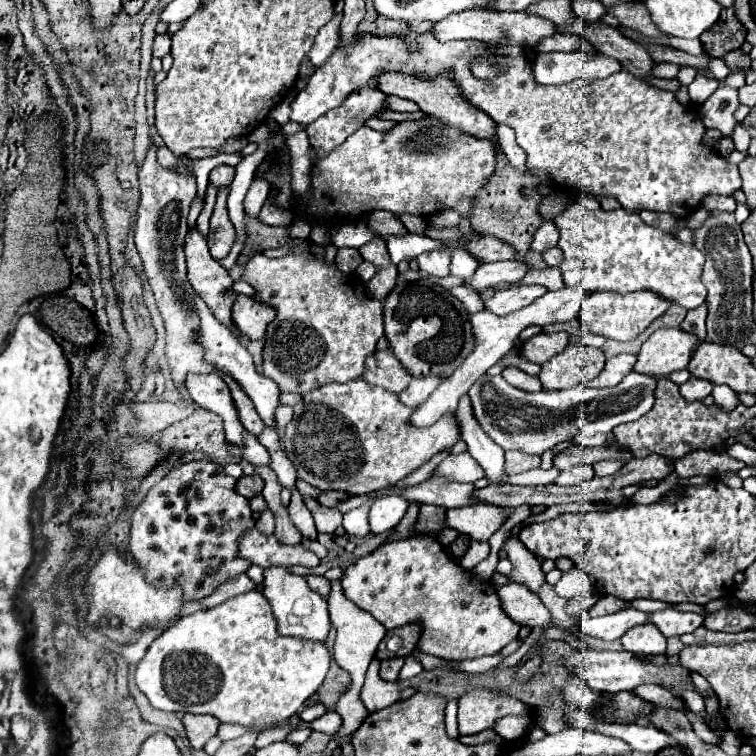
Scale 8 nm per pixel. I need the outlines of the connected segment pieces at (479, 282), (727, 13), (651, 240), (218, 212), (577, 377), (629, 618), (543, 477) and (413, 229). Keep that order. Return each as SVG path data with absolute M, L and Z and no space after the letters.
M505 260L505 262L493 262L479 264L475 276L465 282L469 284L473 290L477 292L483 292L499 282L511 282L511 284L517 284L521 282L521 278L529 272L529 264L527 262L521 262L521 260Z
M725 8L719 16L719 20L701 34L703 48L709 56L721 58L725 52L739 48L745 42L745 28L737 20L733 8Z
M577 202L567 204L565 210L555 216L553 220L559 226L559 248L563 250L563 262L561 272L567 286L581 286L591 292L635 292L635 290L653 290L661 298L667 298L687 310L697 308L705 302L705 286L701 282L701 270L703 270L703 254L693 244L683 244L671 234L663 234L661 230L641 222L637 212L629 212L625 208L619 210L585 210Z
M221 188L217 194L217 204L211 216L211 228L207 236L207 244L215 260L225 258L235 244L235 228L227 216L227 194L229 188Z
M573 320L573 322L563 322L563 324L549 324L543 328L543 332L567 332L573 342L569 342L565 346L565 350L557 356L553 356L549 362L545 362L541 366L541 384L543 384L543 390L563 390L563 388L573 388L581 382L589 382L593 380L605 366L605 356L599 348L591 348L587 344L583 344L583 336L587 334L587 330L581 330L581 322Z
M623 608L615 614L607 614L607 616L599 616L599 618L589 620L587 624L583 624L583 632L589 636L603 638L603 640L617 640L631 626L639 626L645 622L649 622L649 612Z
M551 468L551 470L529 470L529 472L521 472L521 474L511 474L509 478L505 478L505 482L509 484L525 484L525 486L537 486L537 484L551 484L557 478L559 470Z
M399 216L401 218L401 222L405 224L405 228L411 232L411 234L419 234L419 236L423 236L425 234L425 226L427 226L427 222L425 222L425 218L421 218L421 216Z

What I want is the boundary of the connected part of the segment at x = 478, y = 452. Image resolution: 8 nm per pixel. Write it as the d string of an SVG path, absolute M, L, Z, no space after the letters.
M465 394L465 398L461 398L461 402L457 406L457 418L459 418L459 426L461 426L461 438L467 442L469 454L481 464L489 482L493 482L493 484L501 482L505 476L503 448L497 446L489 438L489 434L485 434L481 430L481 426L477 426L477 420L473 418L473 406L469 402L469 394Z

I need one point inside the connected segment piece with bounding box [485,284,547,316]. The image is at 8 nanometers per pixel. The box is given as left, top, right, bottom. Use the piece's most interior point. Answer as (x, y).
(503, 302)

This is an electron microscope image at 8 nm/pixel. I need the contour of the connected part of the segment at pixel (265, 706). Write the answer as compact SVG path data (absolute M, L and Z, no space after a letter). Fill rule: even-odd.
M251 590L207 612L179 618L149 646L137 664L135 682L157 710L211 714L227 724L265 730L293 716L305 700L317 692L328 670L329 652L325 644L279 636L269 602L265 602L259 590Z

